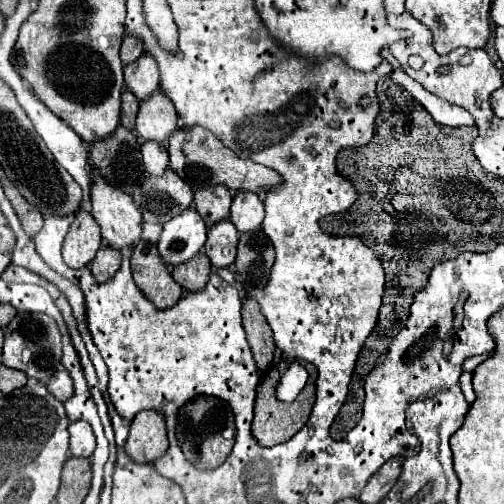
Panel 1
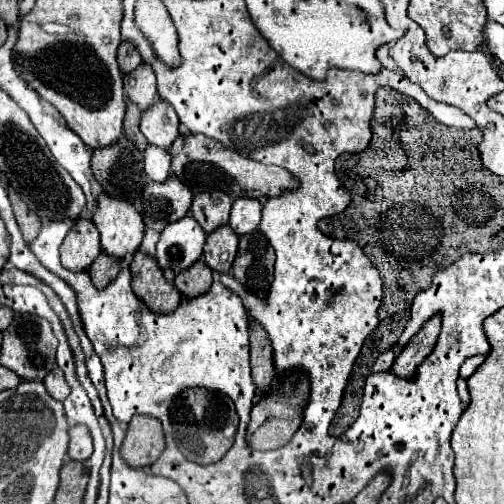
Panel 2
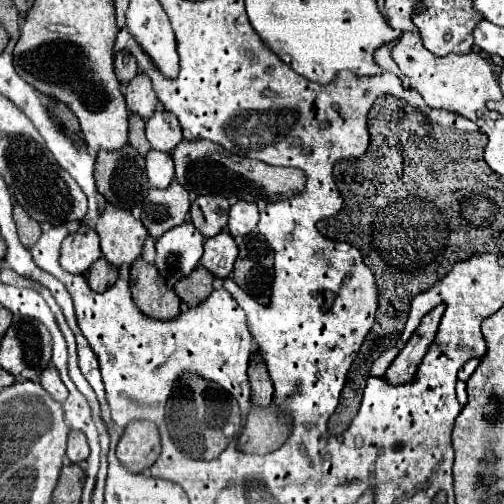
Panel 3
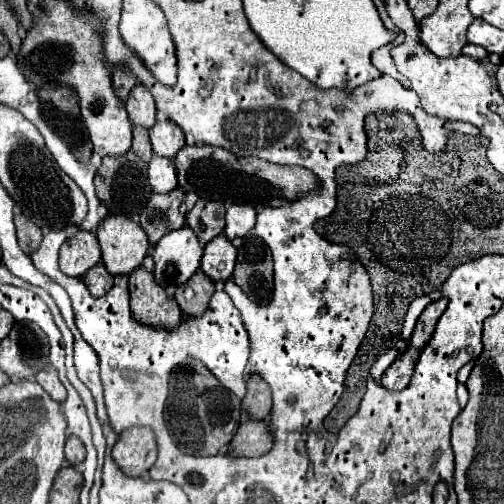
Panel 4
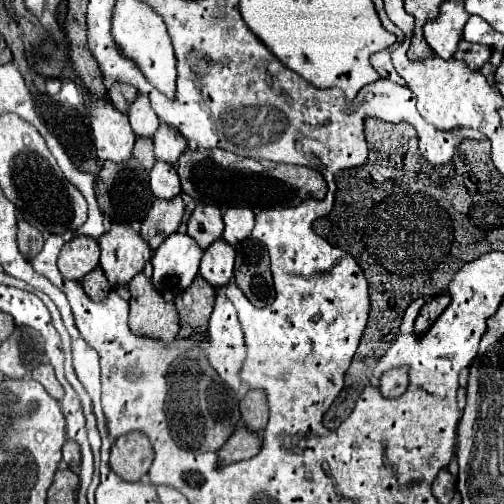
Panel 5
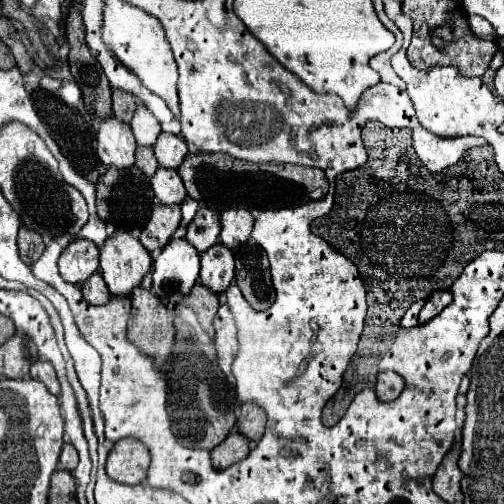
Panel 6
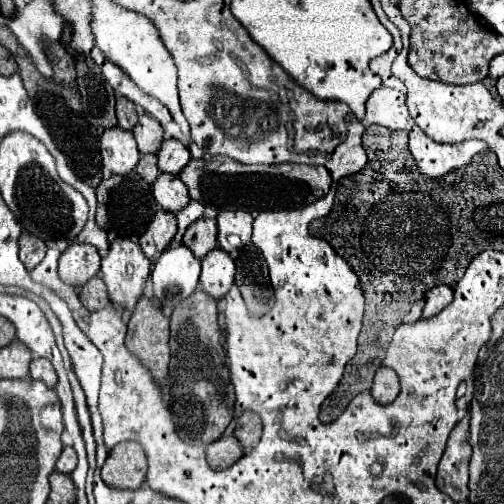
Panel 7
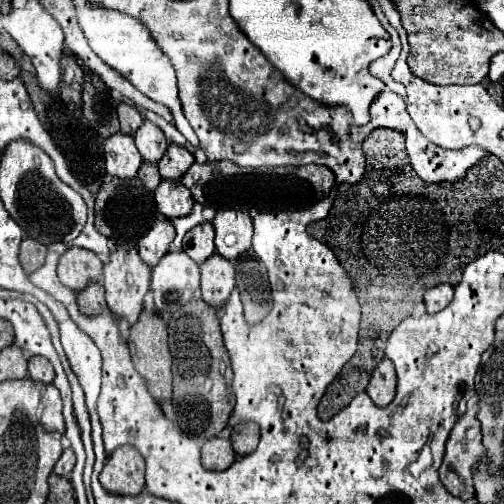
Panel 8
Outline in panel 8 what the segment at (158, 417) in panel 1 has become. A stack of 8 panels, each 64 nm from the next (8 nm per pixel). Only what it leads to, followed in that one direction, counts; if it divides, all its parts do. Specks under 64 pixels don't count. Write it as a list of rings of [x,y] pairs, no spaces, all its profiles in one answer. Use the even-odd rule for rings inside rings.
[[[120,446],[100,472],[100,484],[106,492],[136,496],[144,488],[144,458],[134,446]]]

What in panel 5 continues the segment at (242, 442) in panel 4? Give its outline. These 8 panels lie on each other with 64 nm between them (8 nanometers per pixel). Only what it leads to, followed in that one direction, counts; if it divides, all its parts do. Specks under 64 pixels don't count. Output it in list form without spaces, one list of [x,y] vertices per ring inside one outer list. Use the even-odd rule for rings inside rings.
[[[238,426],[236,432],[226,440],[226,444],[216,452],[220,464],[240,462],[246,458],[256,456],[260,450],[260,440],[256,434],[252,434],[248,428]]]

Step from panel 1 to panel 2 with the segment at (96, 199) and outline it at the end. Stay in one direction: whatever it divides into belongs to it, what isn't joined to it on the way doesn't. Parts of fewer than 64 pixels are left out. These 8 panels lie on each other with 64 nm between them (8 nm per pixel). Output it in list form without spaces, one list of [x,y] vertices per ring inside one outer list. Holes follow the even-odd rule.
[[[100,194],[94,212],[94,224],[100,232],[102,252],[114,258],[134,254],[144,238],[144,222],[126,200]]]

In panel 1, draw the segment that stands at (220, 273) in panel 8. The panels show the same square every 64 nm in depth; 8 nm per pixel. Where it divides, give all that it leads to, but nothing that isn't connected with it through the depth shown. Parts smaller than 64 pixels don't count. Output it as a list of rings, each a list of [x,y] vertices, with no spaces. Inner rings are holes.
[[[222,220],[220,224],[208,230],[208,240],[204,246],[204,254],[210,258],[212,266],[228,268],[236,260],[238,232],[230,220]]]

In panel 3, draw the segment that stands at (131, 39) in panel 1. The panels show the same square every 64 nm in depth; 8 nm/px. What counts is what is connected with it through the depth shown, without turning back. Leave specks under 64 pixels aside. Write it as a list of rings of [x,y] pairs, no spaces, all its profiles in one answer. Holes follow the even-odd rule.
[[[118,52],[114,56],[114,72],[116,72],[116,78],[120,80],[120,86],[126,86],[128,80],[132,80],[132,76],[138,74],[136,60],[126,52]]]

